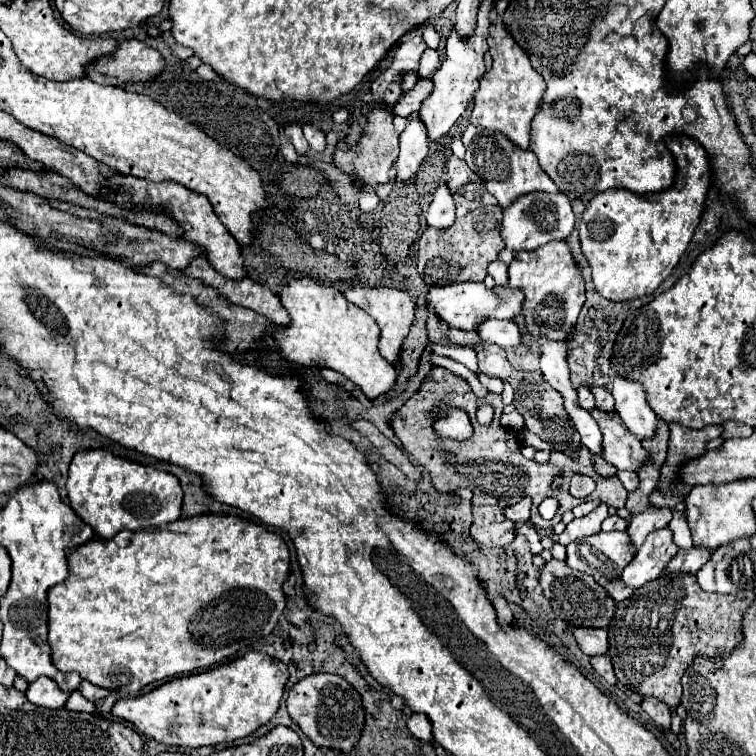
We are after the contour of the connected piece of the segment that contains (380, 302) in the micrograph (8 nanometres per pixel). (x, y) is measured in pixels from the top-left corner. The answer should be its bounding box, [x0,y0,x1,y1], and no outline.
[341,285,415,367]

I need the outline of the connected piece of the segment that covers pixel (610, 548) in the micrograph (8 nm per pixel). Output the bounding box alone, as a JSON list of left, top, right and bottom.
[567,531,635,601]

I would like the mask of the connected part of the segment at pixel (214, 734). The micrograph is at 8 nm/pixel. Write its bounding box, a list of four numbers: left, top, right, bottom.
[111,651,289,747]

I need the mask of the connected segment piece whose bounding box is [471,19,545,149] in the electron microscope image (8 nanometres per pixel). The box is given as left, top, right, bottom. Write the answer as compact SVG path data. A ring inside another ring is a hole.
M497 19L489 27L487 45L493 57L493 67L491 71L481 75L479 89L471 99L471 123L499 131L521 149L527 149L531 119L533 113L537 113L537 105L541 103L541 97L545 93L545 81L531 67L527 53L513 41L511 33L505 29L505 23L501 19Z

